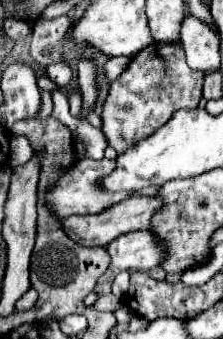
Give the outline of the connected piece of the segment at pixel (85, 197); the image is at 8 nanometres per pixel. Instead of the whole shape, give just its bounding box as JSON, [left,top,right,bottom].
[47,159,133,219]

